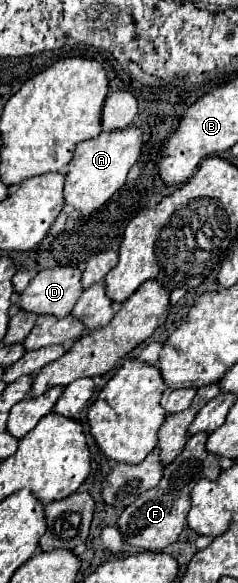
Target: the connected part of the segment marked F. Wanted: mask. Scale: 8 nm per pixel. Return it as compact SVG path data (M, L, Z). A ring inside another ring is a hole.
M198 433L188 439L184 451L164 467L164 475L160 483L142 493L132 505L128 505L120 517L118 517L118 531L124 539L124 543L144 549L144 551L162 551L174 541L178 541L182 529L186 527L186 513L190 509L190 491L198 483L200 477L208 479L218 479L220 467L218 467L218 457L206 451L206 433Z

